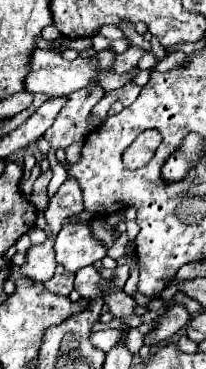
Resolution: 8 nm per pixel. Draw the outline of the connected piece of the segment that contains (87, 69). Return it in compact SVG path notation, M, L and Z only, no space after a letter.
M34 50L30 56L30 70L24 78L24 86L28 92L38 94L38 92L46 92L48 96L66 96L72 94L80 88L84 88L88 82L94 82L94 74L98 70L108 72L110 64L114 62L114 54L110 50L102 50L98 52L96 60L84 60L84 58L76 58L76 60L64 60L58 52L50 52L50 50Z

